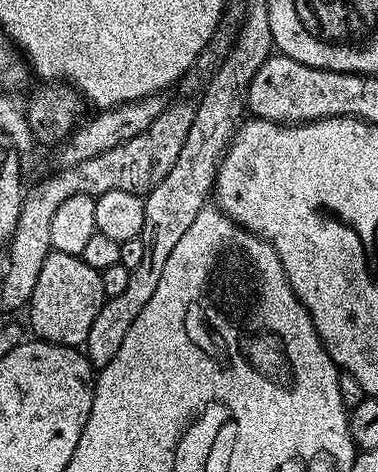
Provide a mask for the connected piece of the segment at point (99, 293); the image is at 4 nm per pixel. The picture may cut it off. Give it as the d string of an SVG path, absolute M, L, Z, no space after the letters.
M52 250L46 261L42 261L38 285L34 285L32 300L26 308L32 331L36 334L33 336L45 343L83 348L88 340L90 325L94 325L94 317L98 317L98 309L102 309L105 298L99 271L90 269L90 265L86 265L79 255Z

